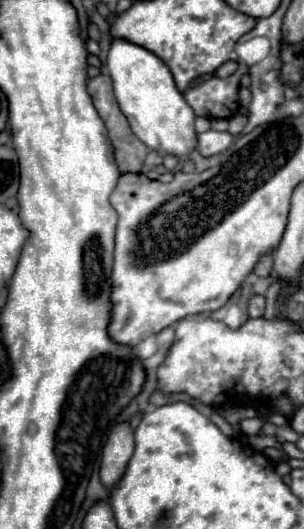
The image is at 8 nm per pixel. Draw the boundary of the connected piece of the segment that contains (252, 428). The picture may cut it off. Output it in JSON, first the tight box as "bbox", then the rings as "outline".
{"bbox":[241,417,263,435],"outline":[[[259,417],[243,419],[243,421],[241,421],[241,431],[243,431],[245,435],[257,435],[257,433],[261,431],[261,427],[263,427],[263,421],[261,421]]]}

